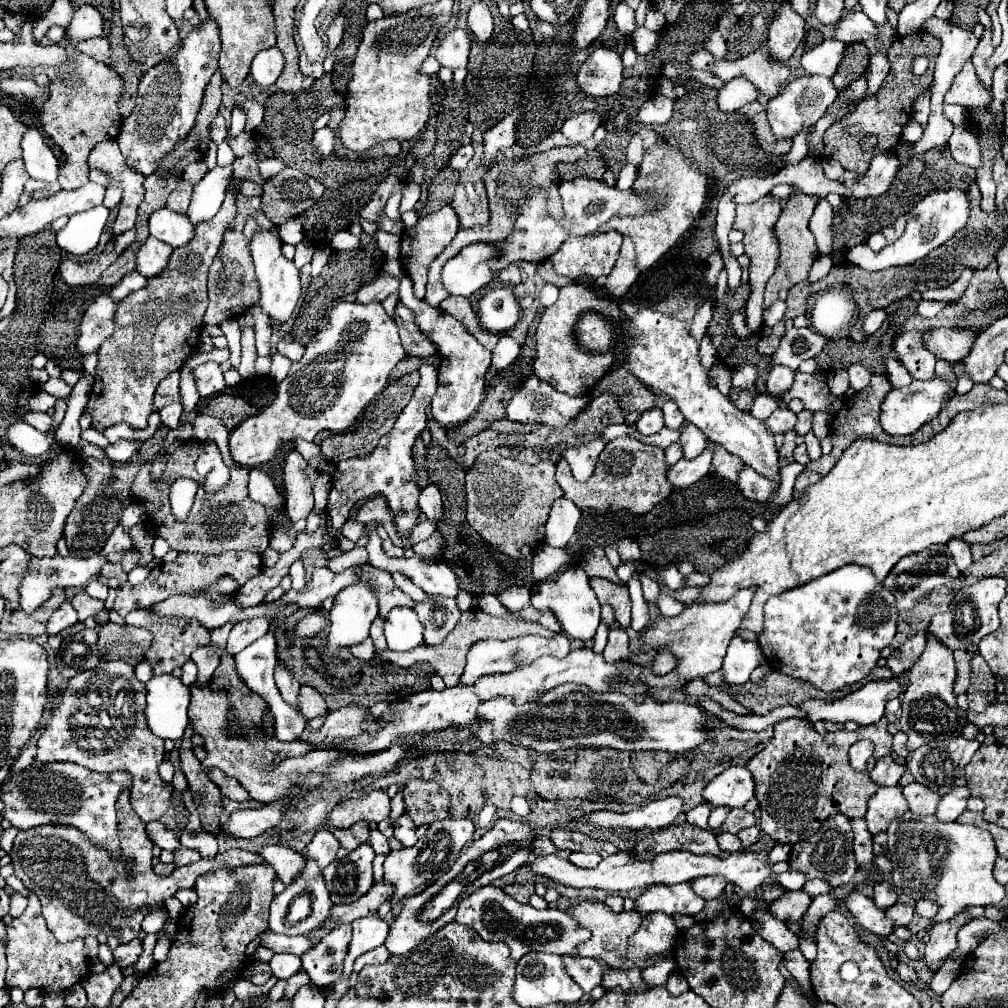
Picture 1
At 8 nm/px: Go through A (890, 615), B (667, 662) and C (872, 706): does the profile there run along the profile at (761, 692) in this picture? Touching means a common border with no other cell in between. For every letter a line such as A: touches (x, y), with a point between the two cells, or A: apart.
A: touches (791, 676)
B: apart
C: touches (803, 701)

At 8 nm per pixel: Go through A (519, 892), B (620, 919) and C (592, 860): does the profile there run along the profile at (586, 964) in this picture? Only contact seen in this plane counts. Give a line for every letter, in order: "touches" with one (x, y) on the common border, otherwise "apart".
A: apart
B: touches (586, 956)
C: apart

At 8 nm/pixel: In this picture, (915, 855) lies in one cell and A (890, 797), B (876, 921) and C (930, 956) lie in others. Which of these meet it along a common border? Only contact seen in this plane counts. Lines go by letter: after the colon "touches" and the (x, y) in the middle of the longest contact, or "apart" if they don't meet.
A: touches (895, 818)
B: apart
C: touches (948, 919)

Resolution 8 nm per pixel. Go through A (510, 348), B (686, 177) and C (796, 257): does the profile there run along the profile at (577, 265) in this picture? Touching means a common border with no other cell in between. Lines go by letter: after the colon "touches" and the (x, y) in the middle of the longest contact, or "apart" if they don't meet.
A: apart
B: touches (612, 229)
C: apart

